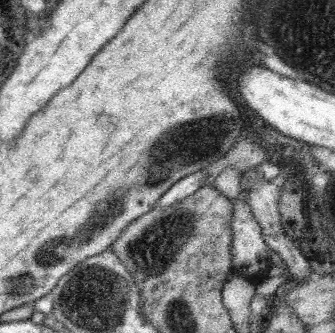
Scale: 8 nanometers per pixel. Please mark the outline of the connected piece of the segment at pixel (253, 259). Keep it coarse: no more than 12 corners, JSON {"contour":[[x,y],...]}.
{"contour":[[247,192],[232,199],[230,272],[258,285],[270,249],[249,209]]}

